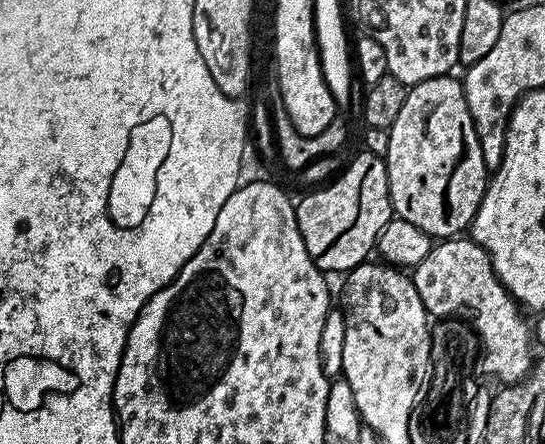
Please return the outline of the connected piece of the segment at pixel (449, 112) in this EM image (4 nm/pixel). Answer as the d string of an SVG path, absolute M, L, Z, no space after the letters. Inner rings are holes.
M456 75L436 76L427 78L423 82L412 85L406 91L403 107L399 110L399 118L389 127L390 145L387 147L387 154L384 158L385 169L389 175L389 200L393 204L393 214L398 220L411 222L419 230L426 232L430 238L457 238L462 235L461 232L470 227L479 210L479 202L483 202L485 185L487 183L487 169L483 162L483 150L479 150L479 138L475 138L475 126L471 122L471 110L467 110L467 98L465 97L465 85L460 79L456 80Z

